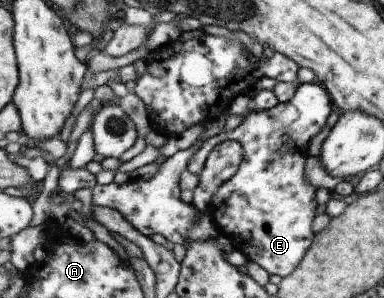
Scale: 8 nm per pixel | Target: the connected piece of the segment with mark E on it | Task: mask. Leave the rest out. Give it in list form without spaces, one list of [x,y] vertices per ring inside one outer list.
[[[301,84],[294,100],[280,103],[272,110],[252,110],[240,126],[202,142],[192,158],[199,175],[206,170],[208,158],[218,144],[234,139],[244,145],[244,162],[238,174],[214,196],[212,211],[216,212],[222,234],[231,239],[234,248],[245,252],[251,261],[258,262],[271,274],[282,277],[294,274],[315,243],[319,188],[308,180],[306,166],[311,156],[308,150],[332,116],[334,104],[327,88]]]

